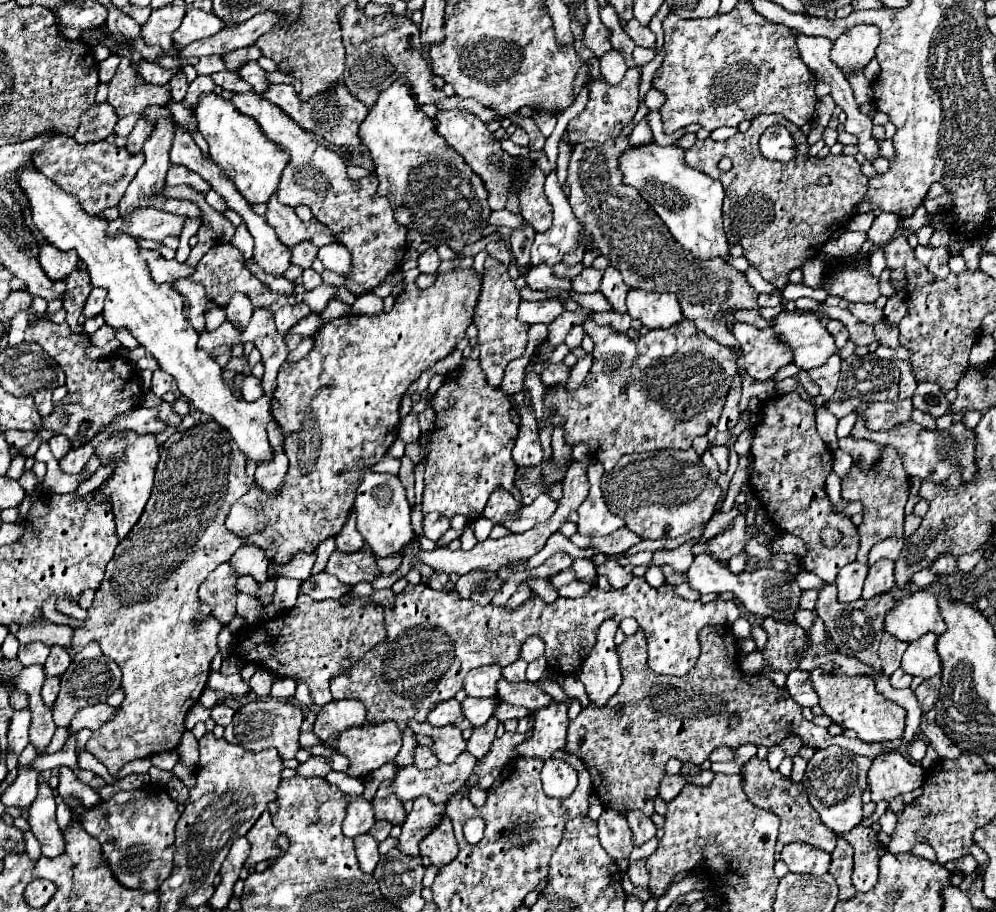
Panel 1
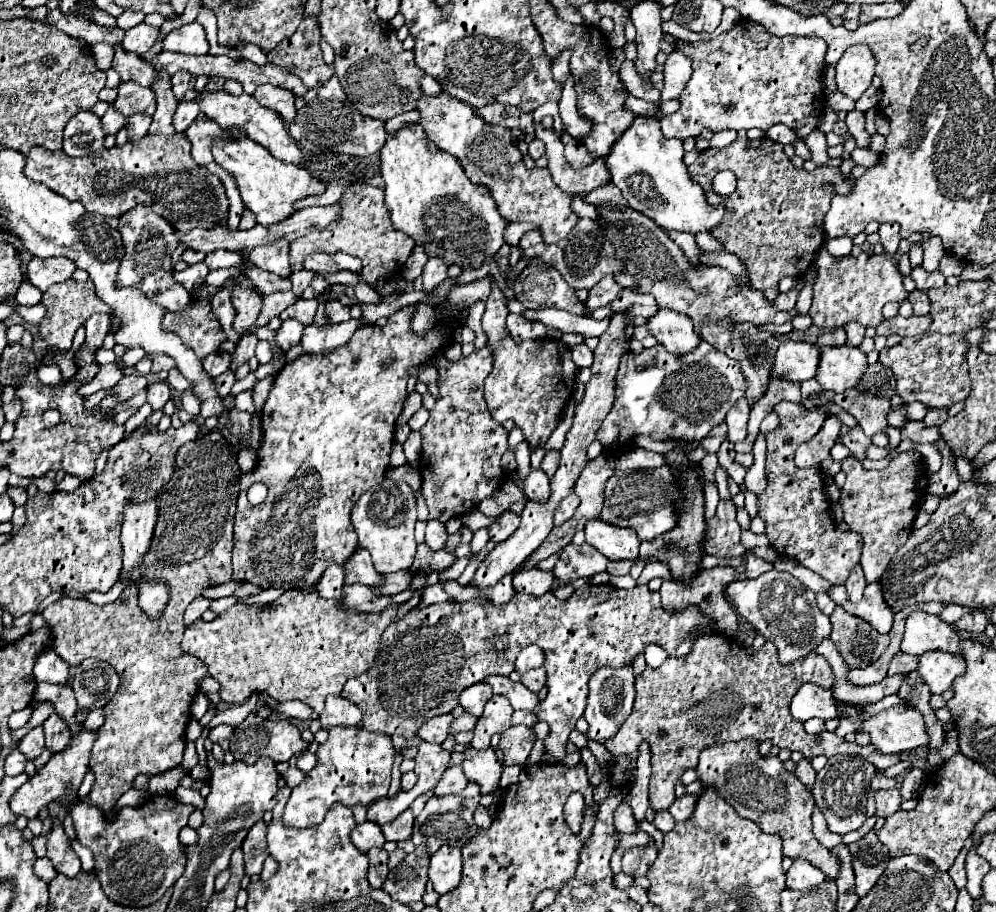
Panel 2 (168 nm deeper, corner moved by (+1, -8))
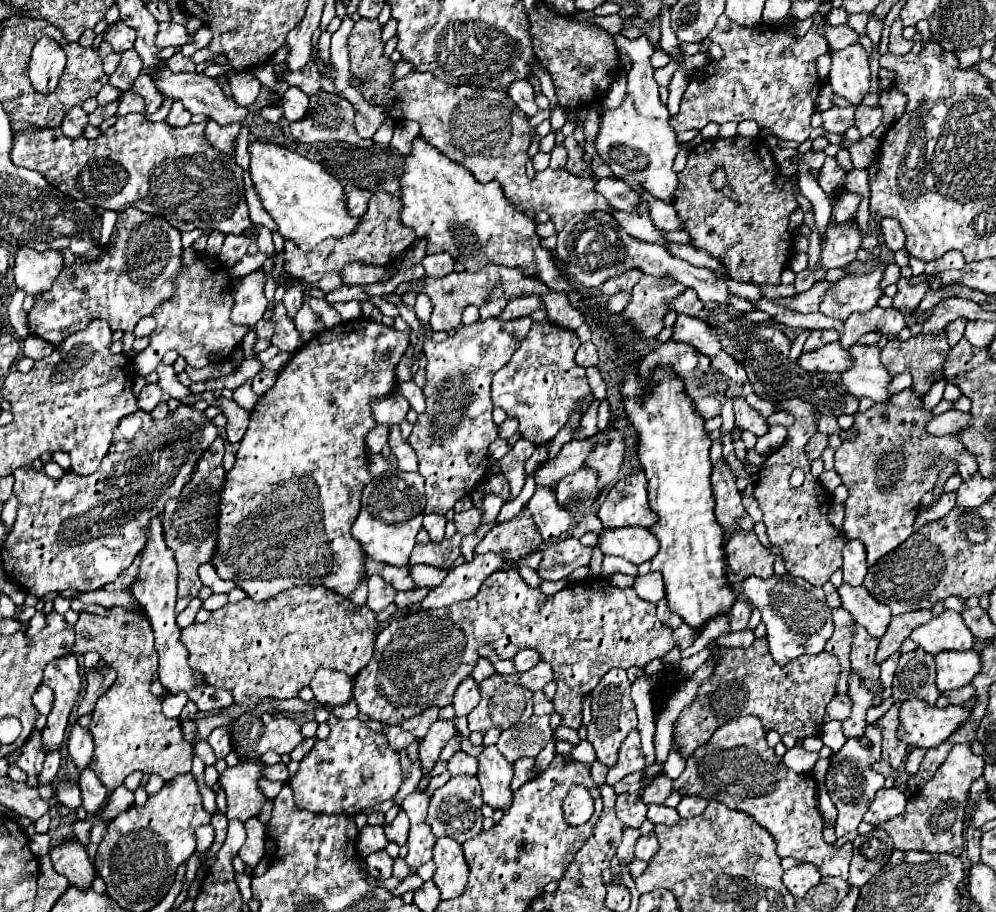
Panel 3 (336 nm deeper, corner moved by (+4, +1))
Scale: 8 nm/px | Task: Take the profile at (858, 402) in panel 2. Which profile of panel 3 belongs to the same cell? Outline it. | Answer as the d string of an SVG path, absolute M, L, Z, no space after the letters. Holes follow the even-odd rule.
M911 389L895 393L887 403L875 403L865 413L857 411L853 417L859 439L843 441L835 451L835 471L849 491L843 531L847 537L863 541L867 565L871 567L911 535L921 497L933 489L937 475L947 461L957 461L957 473L963 481L977 471L977 463L959 439L951 435L933 437L923 431L923 423L933 415L931 411L921 409L921 399Z

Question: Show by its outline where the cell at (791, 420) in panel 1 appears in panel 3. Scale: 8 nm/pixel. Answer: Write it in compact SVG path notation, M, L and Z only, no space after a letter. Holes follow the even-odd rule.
M781 399L777 405L779 411L791 413L795 421L787 429L783 445L775 453L771 453L767 461L761 465L753 497L757 499L759 509L763 511L763 523L767 527L769 541L781 549L787 573L803 577L811 585L821 587L831 577L831 573L841 569L843 563L841 551L849 541L847 535L843 535L829 523L827 511L831 505L831 495L821 487L819 479L811 475L809 471L811 461L805 457L805 443L817 431L817 419L821 417L821 413L811 403L805 403L801 399ZM793 469L805 471L805 481L801 487L789 485Z

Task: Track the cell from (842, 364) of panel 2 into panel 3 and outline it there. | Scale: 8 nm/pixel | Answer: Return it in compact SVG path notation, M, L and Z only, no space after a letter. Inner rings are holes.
M851 345L847 349L851 355L853 367L841 373L841 383L847 391L855 397L869 397L875 403L885 403L889 399L885 387L889 385L891 377L887 369L879 361L879 349L875 345Z

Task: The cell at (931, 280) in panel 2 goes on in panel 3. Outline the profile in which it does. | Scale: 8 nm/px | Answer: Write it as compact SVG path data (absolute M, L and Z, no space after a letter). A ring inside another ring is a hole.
M925 275L927 279L919 281L919 283L911 283L909 277L901 277L897 281L897 295L893 297L893 305L895 309L907 313L907 311L915 311L919 301L923 299L923 295L927 293L929 289L929 275Z

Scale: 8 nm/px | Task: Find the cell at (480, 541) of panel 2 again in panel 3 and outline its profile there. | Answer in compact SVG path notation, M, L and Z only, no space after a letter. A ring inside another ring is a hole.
M489 495L485 501L483 501L483 517L481 517L481 525L487 525L487 523L493 523L499 515L499 509L501 509L503 501L497 497L497 495Z

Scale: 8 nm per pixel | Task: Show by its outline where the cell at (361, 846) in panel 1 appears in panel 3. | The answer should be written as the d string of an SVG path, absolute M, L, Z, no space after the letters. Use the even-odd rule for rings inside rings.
M379 849L371 855L365 857L365 863L367 863L367 869L369 869L369 875L375 877L377 881L385 881L391 877L391 865L393 865L393 859L387 855L385 849Z

